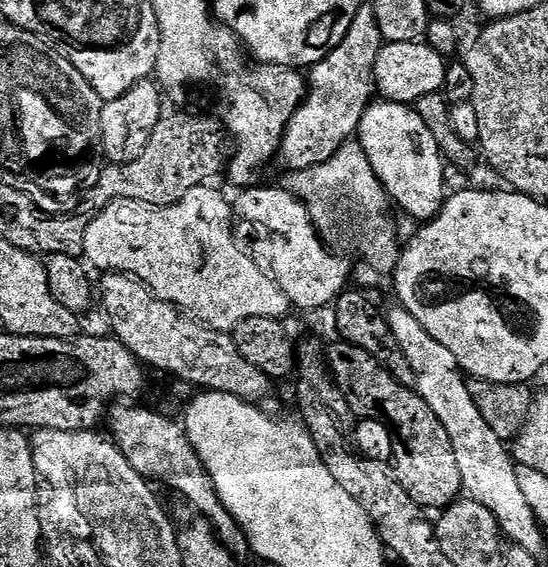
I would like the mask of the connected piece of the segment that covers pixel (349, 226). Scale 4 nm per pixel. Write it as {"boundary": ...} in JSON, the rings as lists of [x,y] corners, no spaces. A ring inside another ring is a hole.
{"boundary":[[[348,141],[337,149],[333,157],[321,165],[304,171],[292,171],[286,176],[285,188],[307,206],[320,239],[331,241],[336,235],[344,239],[359,254],[359,264],[353,267],[353,279],[360,288],[379,287],[390,280],[399,263],[401,239],[395,232],[395,223],[387,216],[389,196],[383,182],[373,173],[365,149],[357,141]]]}

